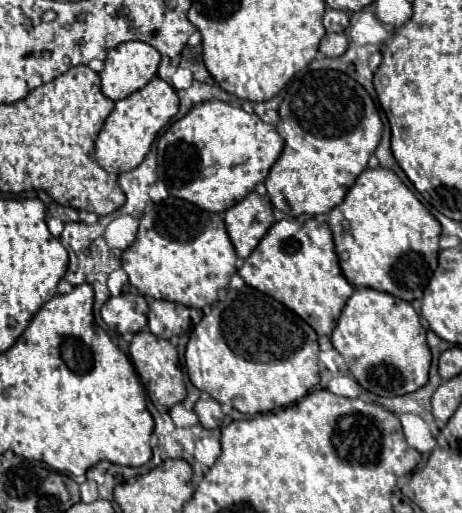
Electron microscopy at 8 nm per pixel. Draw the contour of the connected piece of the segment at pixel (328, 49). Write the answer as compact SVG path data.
M327 33L323 39L321 39L321 45L319 45L319 51L327 57L339 57L347 51L347 37L343 33Z

